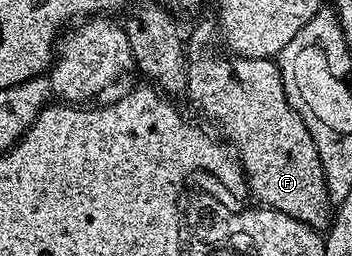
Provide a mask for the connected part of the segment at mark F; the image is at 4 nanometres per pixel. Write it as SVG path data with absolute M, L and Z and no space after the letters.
M206 30L196 31L191 38L189 35L186 71L190 83L186 86L186 94L204 113L211 114L218 121L223 134L221 137L227 143L234 142L232 150L242 167L242 173L246 175L245 189L248 194L250 190L255 203L284 212L292 216L292 220L300 220L300 224L308 224L313 230L329 231L336 210L330 204L324 168L304 120L300 120L284 96L284 84L277 61L272 58L221 58L210 51L209 42L210 34Z

